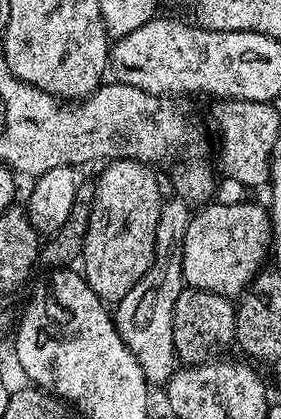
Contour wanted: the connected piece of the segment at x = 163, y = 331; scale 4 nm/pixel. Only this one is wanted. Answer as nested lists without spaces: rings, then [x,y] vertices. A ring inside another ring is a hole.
[[[165,199],[156,235],[156,258],[152,261],[150,270],[142,274],[134,290],[130,290],[126,298],[117,300],[114,304],[118,334],[142,366],[144,376],[152,386],[164,386],[178,369],[176,347],[172,341],[172,311],[178,294],[186,287],[182,270],[182,250],[189,219],[190,205],[187,200]]]

